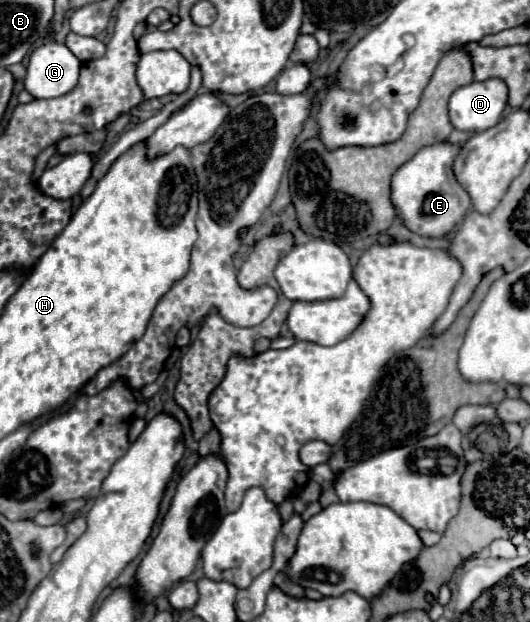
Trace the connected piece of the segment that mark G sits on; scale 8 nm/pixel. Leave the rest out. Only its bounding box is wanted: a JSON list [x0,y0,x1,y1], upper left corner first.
[24,41,82,99]

